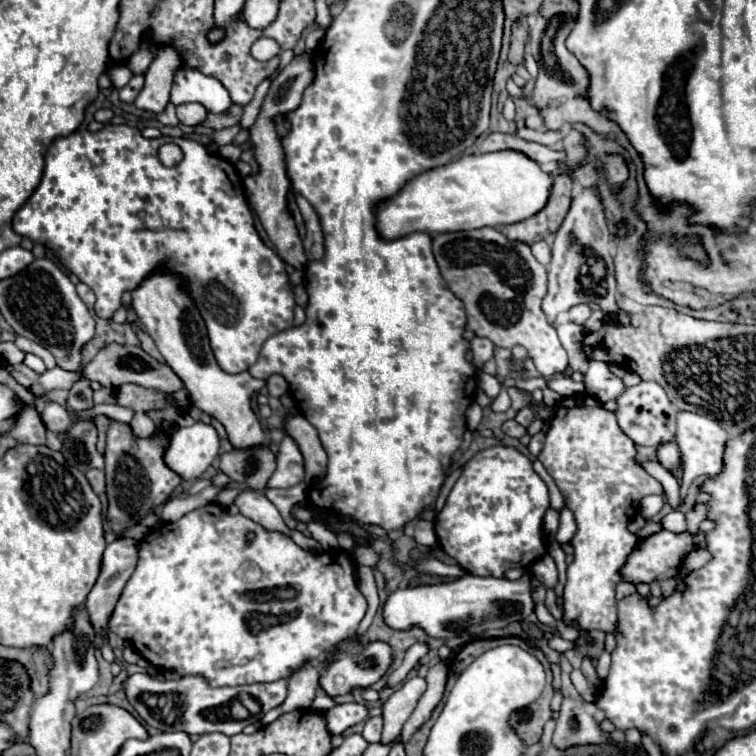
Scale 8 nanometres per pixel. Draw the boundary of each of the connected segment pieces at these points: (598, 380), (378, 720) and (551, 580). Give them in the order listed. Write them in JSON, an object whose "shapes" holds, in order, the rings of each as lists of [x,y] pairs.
{"shapes":[[[[589,361],[589,371],[585,375],[585,389],[599,401],[613,401],[615,393],[623,387],[623,381],[609,371],[609,365],[603,361]]],[[[369,717],[365,721],[365,729],[363,729],[363,739],[367,743],[379,743],[381,741],[381,733],[383,733],[383,717]]],[[[543,555],[539,561],[535,561],[531,565],[531,573],[535,577],[539,577],[541,583],[547,585],[549,589],[553,589],[553,585],[557,583],[557,567],[555,567],[555,561],[551,555]]]]}

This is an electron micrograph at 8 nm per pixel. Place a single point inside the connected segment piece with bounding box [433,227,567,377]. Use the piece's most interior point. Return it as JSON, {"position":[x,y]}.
{"position":[501,284]}

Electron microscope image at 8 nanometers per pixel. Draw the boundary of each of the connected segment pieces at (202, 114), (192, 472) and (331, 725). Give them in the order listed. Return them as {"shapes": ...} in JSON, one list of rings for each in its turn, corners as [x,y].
{"shapes":[[[[183,103],[177,107],[177,117],[185,125],[199,125],[207,117],[207,109],[199,103]]],[[[171,423],[159,427],[169,435],[165,447],[165,465],[173,469],[183,481],[195,481],[219,455],[219,437],[211,425],[195,423],[191,427],[179,427],[171,431]]],[[[343,703],[327,711],[327,729],[331,735],[341,735],[345,729],[367,719],[367,705],[363,703]]]]}

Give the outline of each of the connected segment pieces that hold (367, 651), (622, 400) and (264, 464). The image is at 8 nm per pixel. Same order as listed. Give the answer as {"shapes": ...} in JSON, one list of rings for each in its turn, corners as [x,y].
{"shapes":[[[[353,635],[335,647],[333,655],[325,665],[323,675],[319,677],[319,689],[325,691],[329,697],[345,695],[351,693],[353,689],[367,689],[391,669],[391,663],[393,663],[393,649],[389,643],[367,641],[367,639],[361,641],[357,635]]],[[[641,381],[639,385],[625,389],[625,393],[617,397],[617,417],[621,431],[637,445],[661,445],[675,435],[677,427],[677,407],[671,403],[665,389],[655,381]]],[[[255,447],[245,451],[231,451],[221,455],[219,469],[233,481],[249,489],[265,489],[271,473],[275,471],[275,455],[269,447]]]]}

